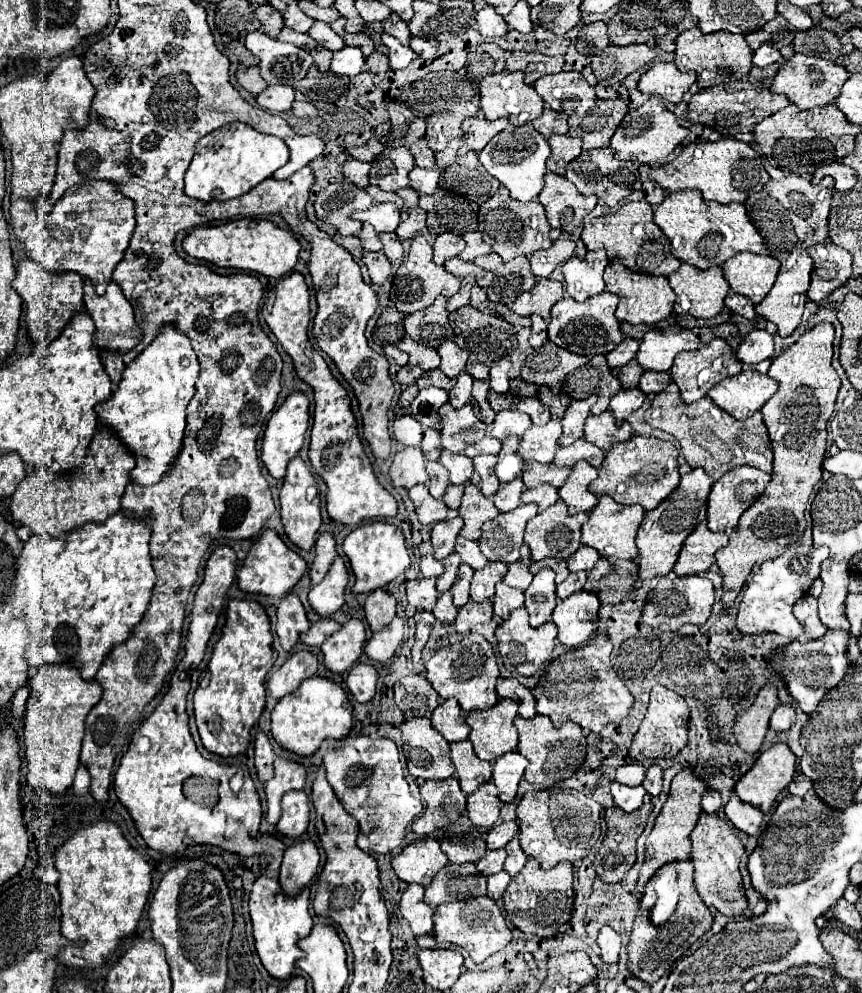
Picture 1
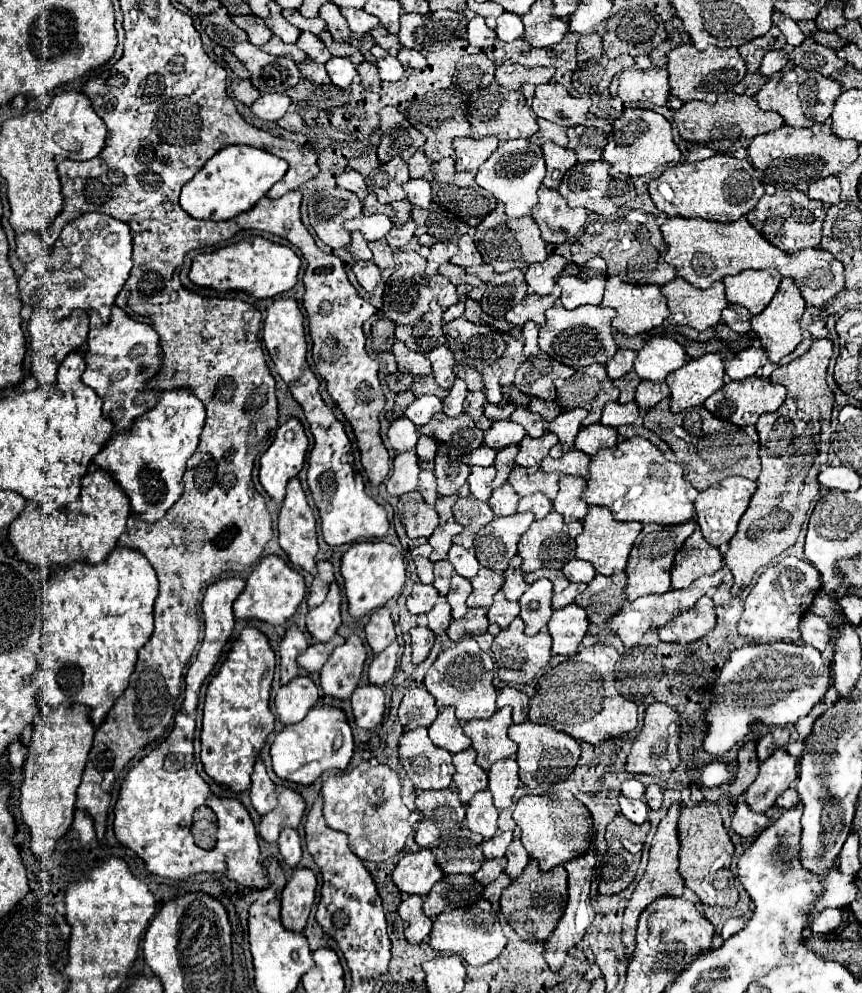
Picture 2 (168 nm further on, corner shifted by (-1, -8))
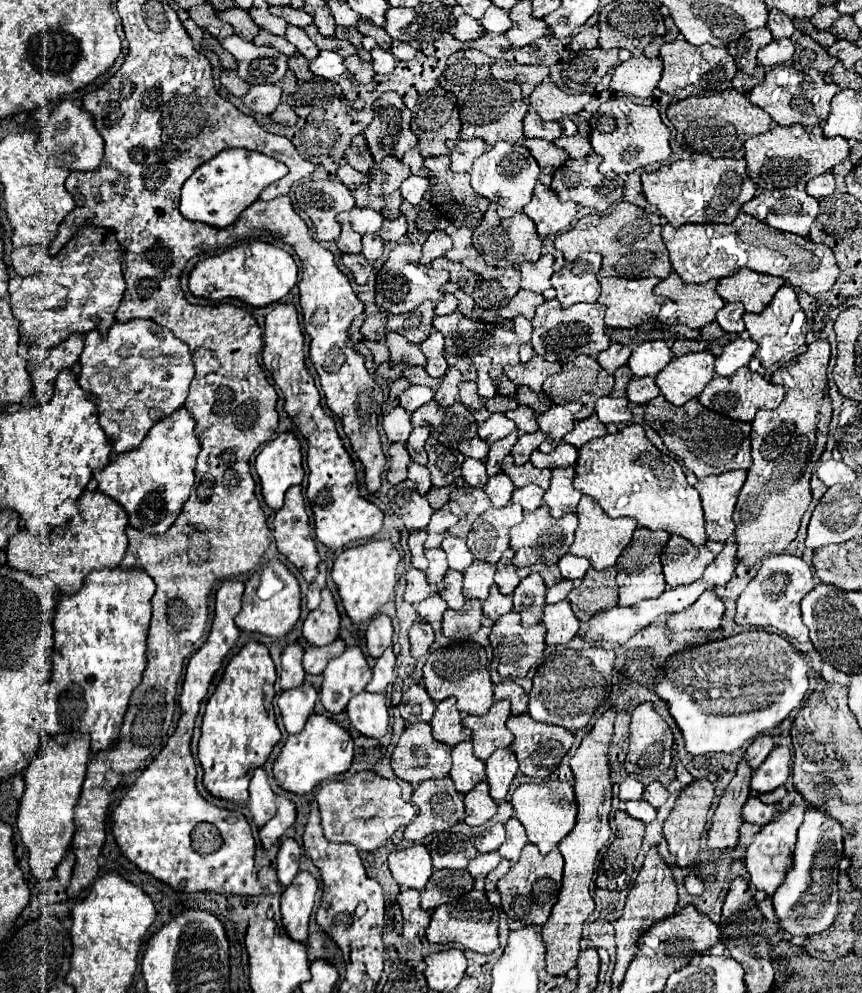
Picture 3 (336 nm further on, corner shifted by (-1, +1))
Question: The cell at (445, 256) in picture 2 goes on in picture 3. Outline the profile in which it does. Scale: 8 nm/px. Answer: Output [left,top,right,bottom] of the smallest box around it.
[421,230,451,266]

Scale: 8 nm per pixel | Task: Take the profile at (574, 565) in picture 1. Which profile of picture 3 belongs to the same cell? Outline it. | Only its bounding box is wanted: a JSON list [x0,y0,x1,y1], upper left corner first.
[559,554,589,578]

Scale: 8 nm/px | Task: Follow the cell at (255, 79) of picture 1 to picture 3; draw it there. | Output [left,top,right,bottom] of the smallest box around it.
[221,70,251,96]

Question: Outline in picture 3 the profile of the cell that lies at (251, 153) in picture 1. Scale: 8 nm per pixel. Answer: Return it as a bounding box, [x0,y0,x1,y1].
[181,148,287,228]

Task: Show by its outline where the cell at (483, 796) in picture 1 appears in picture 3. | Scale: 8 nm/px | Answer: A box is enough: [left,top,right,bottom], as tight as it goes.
[465,782,497,826]

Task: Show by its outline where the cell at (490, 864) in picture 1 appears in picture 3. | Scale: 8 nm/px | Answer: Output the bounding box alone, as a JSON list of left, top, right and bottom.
[469,852,501,878]

